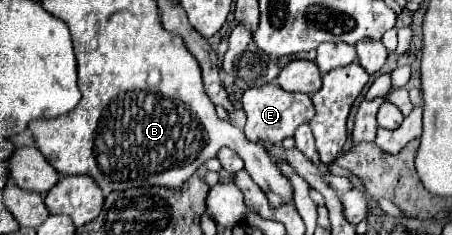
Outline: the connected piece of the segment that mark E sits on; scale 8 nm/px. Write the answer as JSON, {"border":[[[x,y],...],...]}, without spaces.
{"border":[[[268,83],[262,87],[252,87],[244,91],[242,95],[242,107],[246,111],[246,137],[250,141],[262,143],[262,145],[272,145],[272,143],[282,143],[282,139],[292,137],[296,127],[302,123],[308,123],[314,117],[314,105],[308,95],[304,93],[288,93],[280,89],[276,83]]]}

